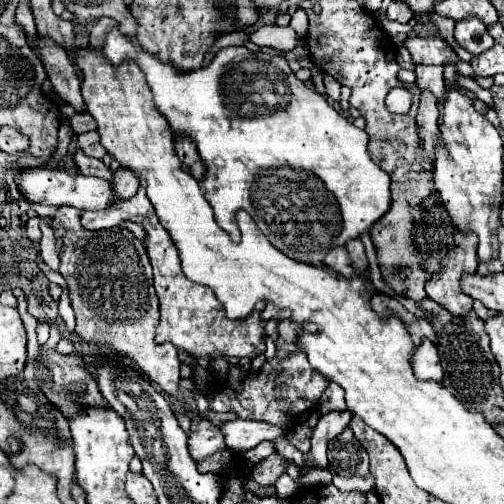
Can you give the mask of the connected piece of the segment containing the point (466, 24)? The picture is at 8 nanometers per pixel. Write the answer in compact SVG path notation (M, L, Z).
M468 15L468 19L458 21L454 37L456 37L458 45L462 49L470 51L472 55L480 55L482 51L486 51L494 45L494 39L490 37L486 25L480 19L476 19L476 15Z

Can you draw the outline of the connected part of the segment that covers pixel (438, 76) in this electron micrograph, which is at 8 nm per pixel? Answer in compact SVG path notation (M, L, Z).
M416 65L416 85L420 89L428 89L432 91L438 99L444 97L446 87L444 87L444 79L442 79L442 67L434 67L434 65Z

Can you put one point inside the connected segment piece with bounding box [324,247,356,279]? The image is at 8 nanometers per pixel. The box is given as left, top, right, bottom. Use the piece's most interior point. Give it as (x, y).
(338, 259)

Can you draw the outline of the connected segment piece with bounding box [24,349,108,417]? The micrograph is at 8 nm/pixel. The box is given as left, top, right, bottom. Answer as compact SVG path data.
M40 349L40 355L26 365L24 377L36 379L36 383L40 385L40 389L48 397L48 401L52 401L66 417L80 411L82 405L98 405L98 407L108 405L104 401L104 397L100 395L96 381L92 379L92 375L88 375L84 359L78 355L62 355L56 349L48 349L48 351Z

